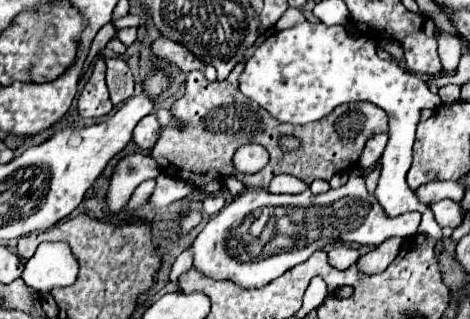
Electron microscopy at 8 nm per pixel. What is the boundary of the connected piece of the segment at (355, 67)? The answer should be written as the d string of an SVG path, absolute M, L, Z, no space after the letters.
M302 22L302 24L294 24L292 28L280 30L280 32L272 34L270 38L266 38L258 46L254 56L246 62L238 84L240 84L240 90L244 96L258 102L262 108L266 108L280 122L290 122L290 124L314 122L314 120L330 114L336 106L356 102L356 100L358 102L368 100L368 102L380 106L388 114L388 144L380 158L380 182L378 182L374 196L378 198L380 206L384 208L384 212L388 216L400 216L400 214L412 212L412 210L420 212L422 219L418 233L432 236L438 240L438 244L442 244L440 242L442 228L436 224L432 210L426 204L422 204L418 200L418 196L414 194L414 190L410 190L406 184L406 172L412 162L412 144L414 144L414 136L416 136L416 124L420 122L420 112L426 108L436 108L440 104L440 96L432 94L428 90L426 82L418 74L410 72L404 64L400 64L396 60L378 58L376 46L372 40L352 38L344 30L344 26L326 26L322 22L320 24Z

